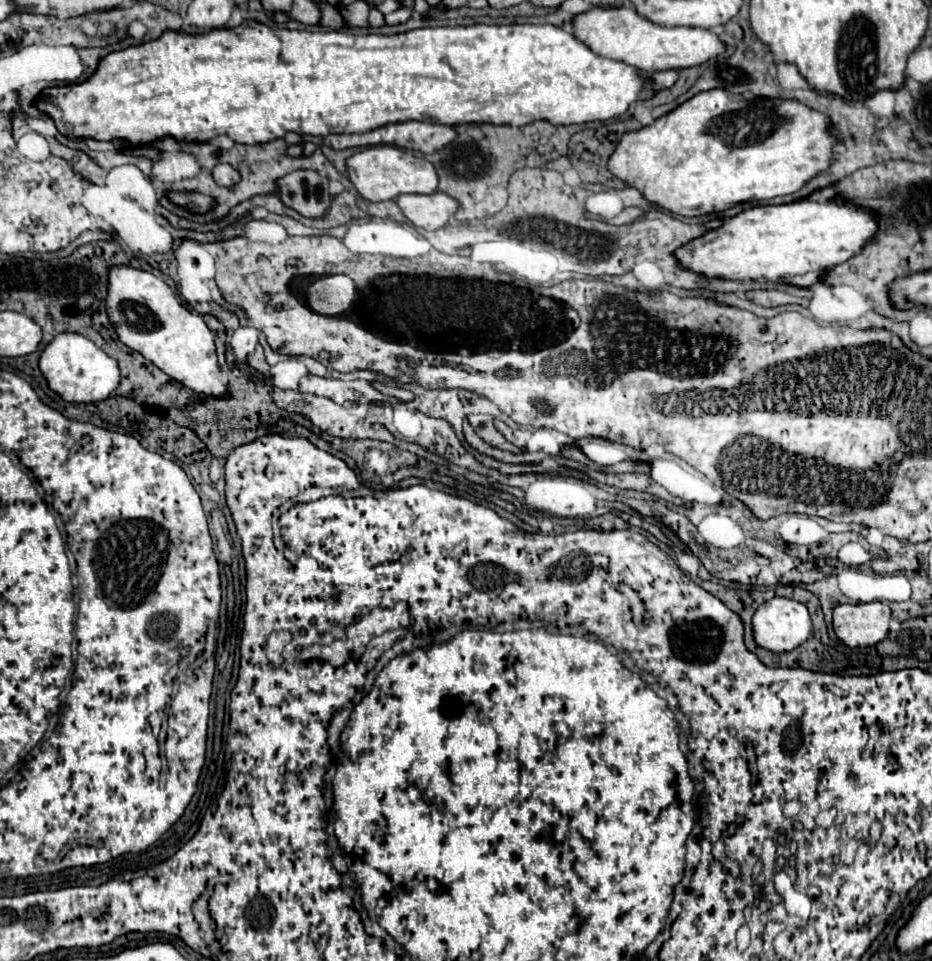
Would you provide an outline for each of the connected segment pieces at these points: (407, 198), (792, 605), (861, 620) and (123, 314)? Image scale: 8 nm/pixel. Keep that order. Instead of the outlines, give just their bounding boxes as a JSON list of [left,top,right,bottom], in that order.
[[397,192,461,230],[753,598,811,652],[833,602,891,648],[107,266,231,398]]

